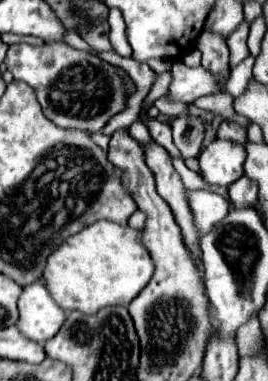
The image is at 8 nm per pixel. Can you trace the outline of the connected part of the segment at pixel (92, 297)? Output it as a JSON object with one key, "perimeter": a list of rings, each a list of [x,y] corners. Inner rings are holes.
{"perimeter":[[[108,220],[94,222],[92,226],[86,226],[78,234],[64,240],[64,244],[60,244],[48,256],[42,274],[42,282],[48,288],[54,302],[66,312],[78,310],[82,314],[96,314],[100,308],[106,306],[128,306],[134,300],[134,296],[138,296],[138,292],[148,284],[150,278],[152,278],[152,260],[148,260],[148,252],[140,244],[140,230],[132,230],[130,226],[118,226]]]}

